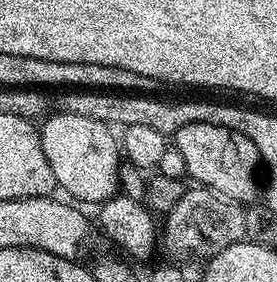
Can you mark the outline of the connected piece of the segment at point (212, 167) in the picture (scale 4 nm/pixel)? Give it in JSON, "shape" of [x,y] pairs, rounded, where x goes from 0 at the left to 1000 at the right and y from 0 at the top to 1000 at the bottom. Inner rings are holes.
{"shape":[[[762,426],[682,436],[625,479],[625,525],[668,560],[675,628],[708,660],[791,684],[816,713],[888,730],[942,684],[942,574],[917,507],[848,457],[776,443]]]}

